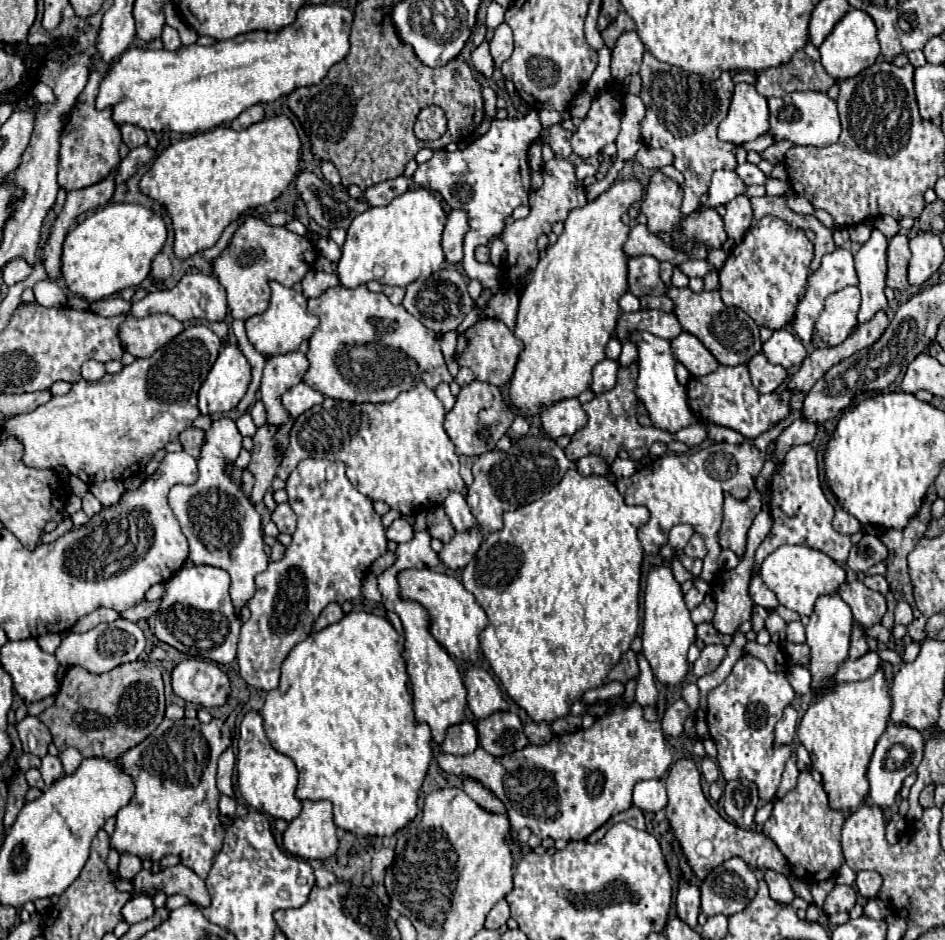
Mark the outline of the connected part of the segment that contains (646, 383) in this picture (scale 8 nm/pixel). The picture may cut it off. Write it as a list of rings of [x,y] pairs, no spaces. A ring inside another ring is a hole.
[[[648,331],[632,333],[630,341],[634,341],[638,345],[638,367],[640,367],[640,371],[638,371],[638,379],[636,379],[636,397],[648,409],[652,425],[658,429],[664,429],[668,433],[676,433],[684,427],[694,425],[698,419],[690,409],[686,389],[676,379],[676,373],[674,373],[676,359],[674,359],[670,341],[660,339]]]

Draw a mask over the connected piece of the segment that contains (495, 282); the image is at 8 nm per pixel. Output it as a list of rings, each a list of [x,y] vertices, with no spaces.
[[[536,111],[520,119],[494,119],[490,131],[476,141],[472,141],[464,151],[434,151],[434,157],[422,165],[418,165],[412,181],[420,187],[438,191],[444,201],[454,209],[460,207],[468,213],[470,231],[464,237],[464,271],[470,279],[480,279],[484,287],[500,287],[502,277],[500,271],[492,263],[478,263],[474,259],[474,249],[478,245],[486,245],[496,233],[504,229],[506,217],[518,205],[528,205],[530,195],[530,165],[528,165],[528,149],[530,145],[542,137],[542,123]]]

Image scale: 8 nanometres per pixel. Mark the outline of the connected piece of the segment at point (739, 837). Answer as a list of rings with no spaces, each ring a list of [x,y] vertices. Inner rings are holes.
[[[680,759],[670,767],[668,779],[666,779],[666,791],[668,791],[666,819],[670,821],[670,825],[674,829],[674,835],[680,841],[682,851],[684,851],[690,867],[694,869],[694,873],[700,879],[704,879],[714,867],[718,867],[720,863],[724,863],[724,861],[728,861],[732,857],[744,859],[744,863],[748,863],[752,869],[760,869],[760,871],[774,869],[774,871],[780,871],[784,875],[790,873],[790,865],[788,865],[786,857],[780,853],[780,849],[776,847],[776,843],[772,839],[768,839],[764,833],[746,831],[746,829],[742,829],[738,825],[732,825],[732,823],[724,821],[718,815],[718,811],[710,807],[708,799],[702,793],[700,773],[698,773],[696,763],[692,759]],[[704,839],[708,839],[708,841],[700,843]],[[713,847],[714,851],[712,851],[710,857],[702,857]]]

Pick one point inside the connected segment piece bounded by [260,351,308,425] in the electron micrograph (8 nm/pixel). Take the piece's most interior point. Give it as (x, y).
(281, 372)

